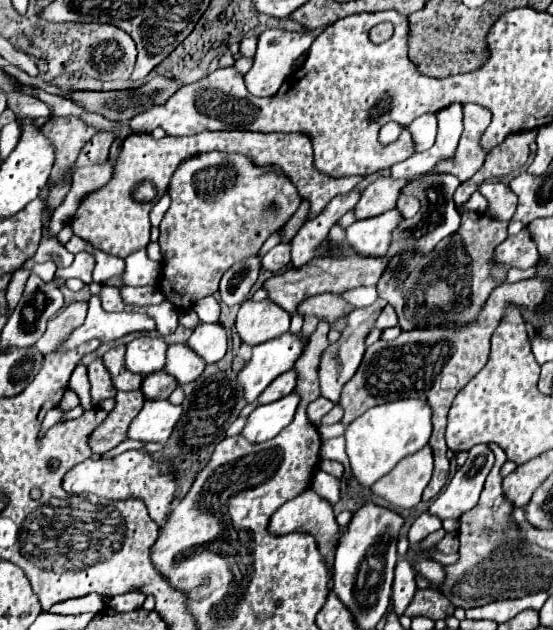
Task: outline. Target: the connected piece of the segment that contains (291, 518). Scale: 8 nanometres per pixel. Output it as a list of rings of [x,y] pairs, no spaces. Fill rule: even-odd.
[[[313,490],[285,502],[269,520],[269,534],[281,536],[289,532],[311,532],[319,542],[329,564],[333,564],[333,544],[339,524],[335,522],[329,502],[319,498]]]

